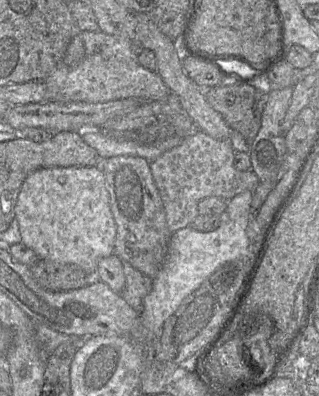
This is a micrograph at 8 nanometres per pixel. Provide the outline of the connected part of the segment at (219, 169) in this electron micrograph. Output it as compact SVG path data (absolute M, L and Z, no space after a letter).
M196 131L150 163L171 233L192 224L199 215L198 205L201 200L212 196L230 200L258 186L260 181L253 170L239 171L234 167L234 155L230 140L217 140L203 131Z

